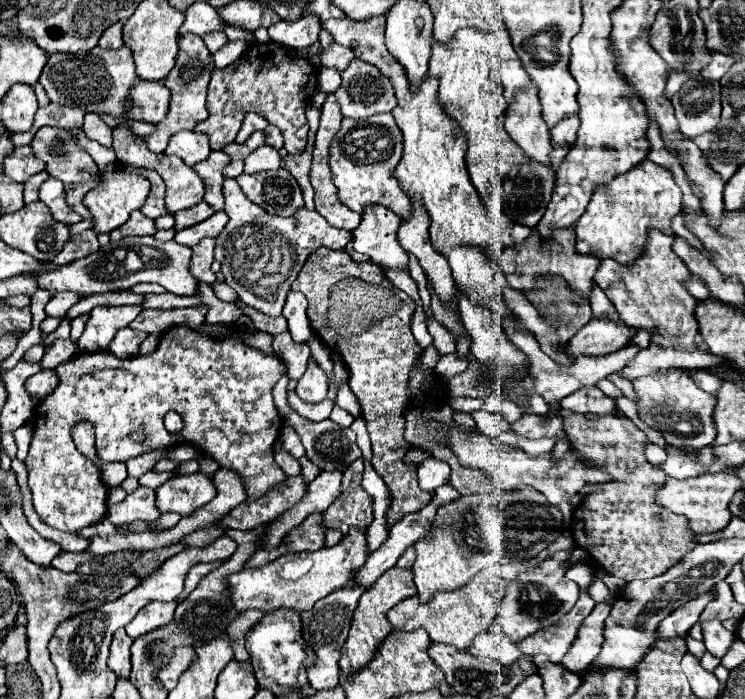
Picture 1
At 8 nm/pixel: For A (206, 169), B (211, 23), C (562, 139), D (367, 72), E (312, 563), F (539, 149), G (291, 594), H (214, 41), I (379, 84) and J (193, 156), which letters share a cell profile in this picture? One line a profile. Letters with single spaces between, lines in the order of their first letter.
A
B
C
D I
E G
F
H
J

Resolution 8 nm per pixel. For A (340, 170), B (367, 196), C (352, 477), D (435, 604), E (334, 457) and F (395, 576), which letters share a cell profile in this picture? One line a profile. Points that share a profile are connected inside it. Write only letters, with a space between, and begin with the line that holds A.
A B
C
D
E
F

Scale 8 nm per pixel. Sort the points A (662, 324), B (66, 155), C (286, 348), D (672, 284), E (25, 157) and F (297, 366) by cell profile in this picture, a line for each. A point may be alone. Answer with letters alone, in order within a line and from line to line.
A D
B
C F
E

